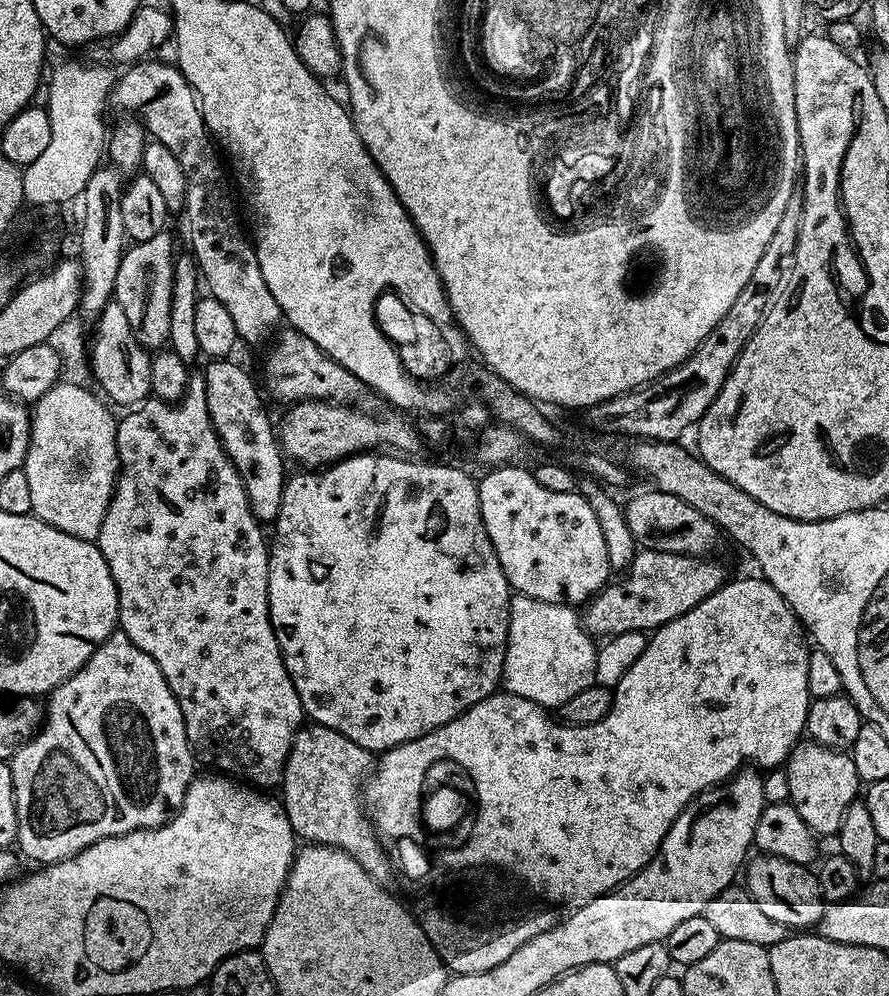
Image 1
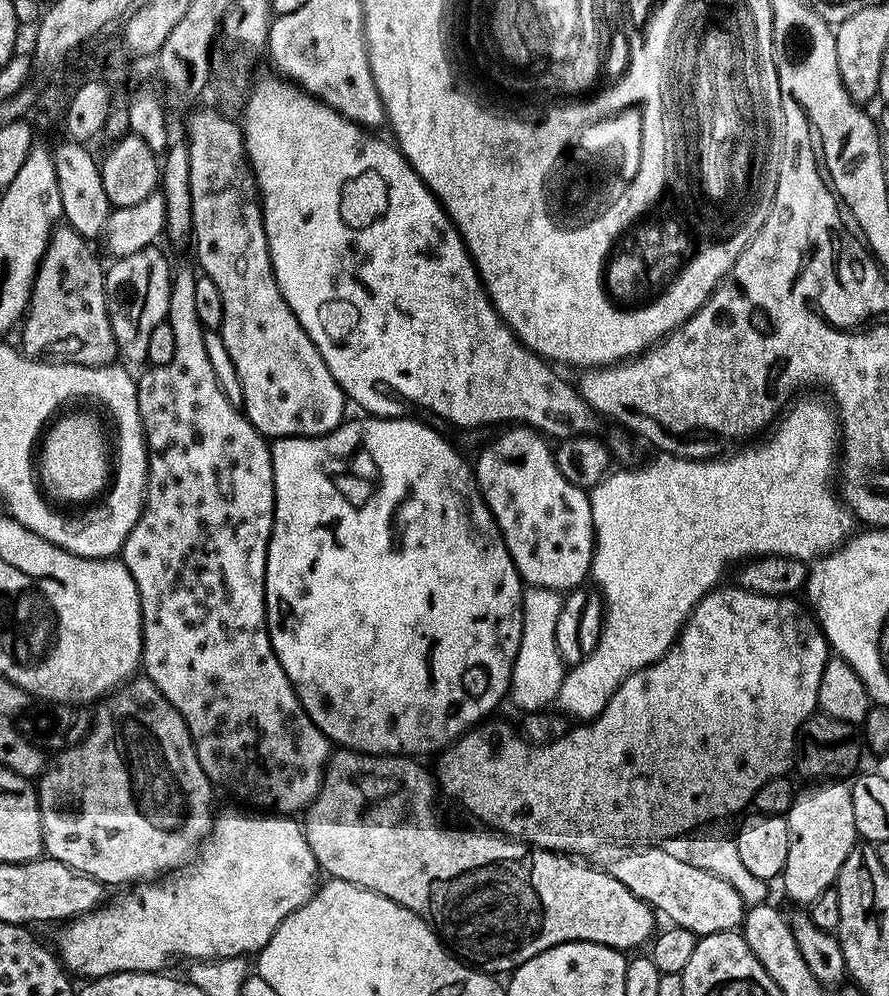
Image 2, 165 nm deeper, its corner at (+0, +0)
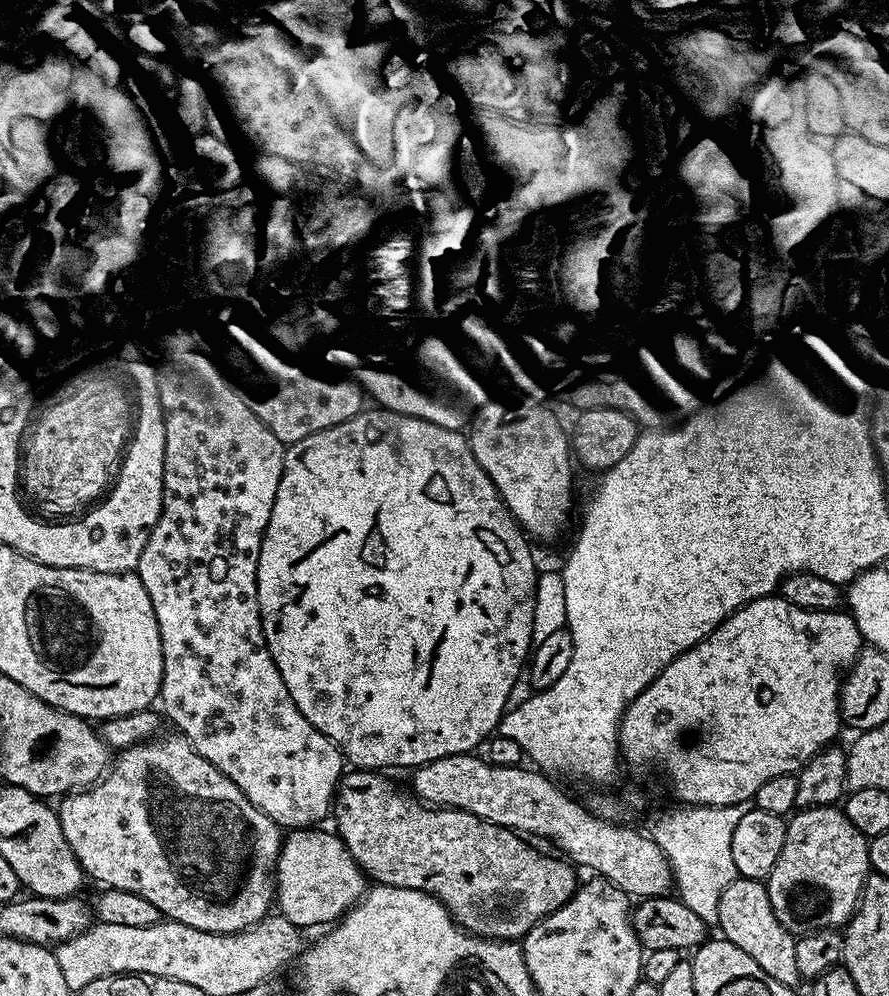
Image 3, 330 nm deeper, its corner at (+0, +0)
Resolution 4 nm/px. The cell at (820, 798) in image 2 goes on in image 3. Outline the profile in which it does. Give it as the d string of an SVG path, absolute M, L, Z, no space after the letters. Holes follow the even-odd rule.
M836 806L799 809L787 821L787 826L786 842L782 842L782 854L778 854L778 862L774 862L774 870L770 870L766 881L770 906L774 906L774 918L778 918L780 925L793 934L847 925L856 912L860 891L864 889L864 882L870 875L869 837L863 836L858 826L854 826L848 815Z

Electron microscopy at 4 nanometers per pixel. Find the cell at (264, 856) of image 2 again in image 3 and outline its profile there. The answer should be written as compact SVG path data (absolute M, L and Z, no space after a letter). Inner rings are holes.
M323 827L291 829L283 837L280 857L276 860L276 899L275 907L279 914L297 925L301 930L308 930L315 924L335 925L336 921L351 910L366 891L364 871L354 862L350 850L340 840L335 831L323 832Z

